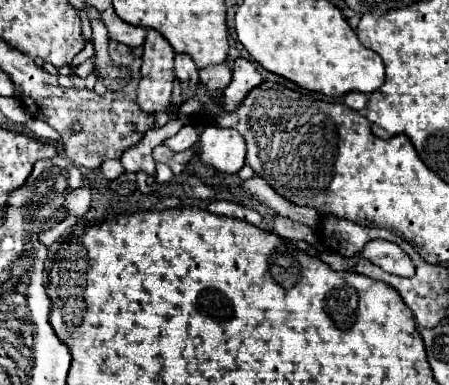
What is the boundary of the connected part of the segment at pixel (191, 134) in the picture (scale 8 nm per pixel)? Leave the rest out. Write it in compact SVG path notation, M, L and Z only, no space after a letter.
M185 125L185 127L181 127L181 131L177 135L165 139L165 145L173 151L185 151L197 143L197 135L199 135L199 131L193 125Z

